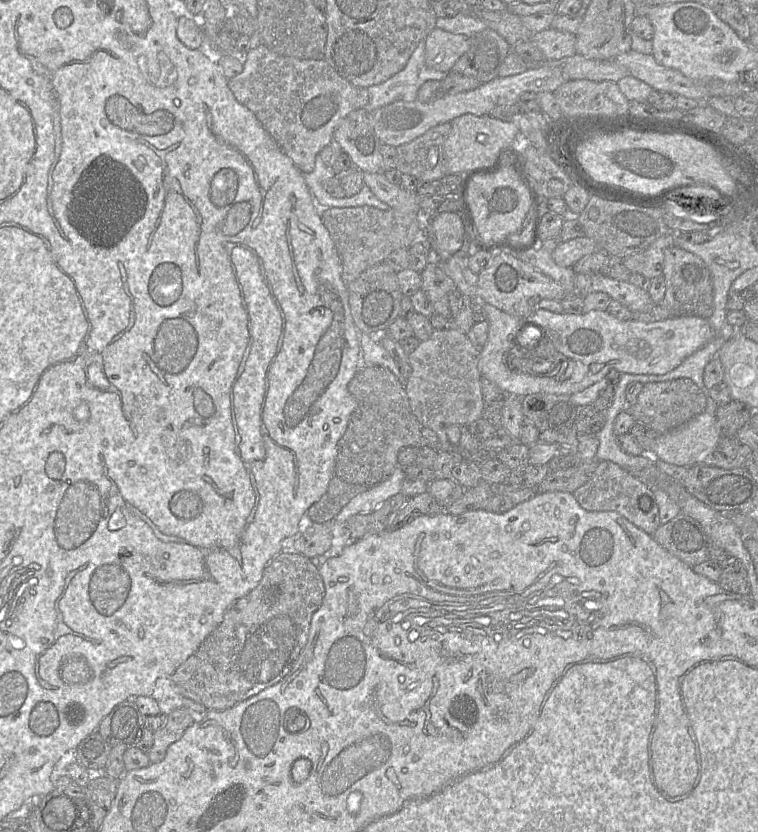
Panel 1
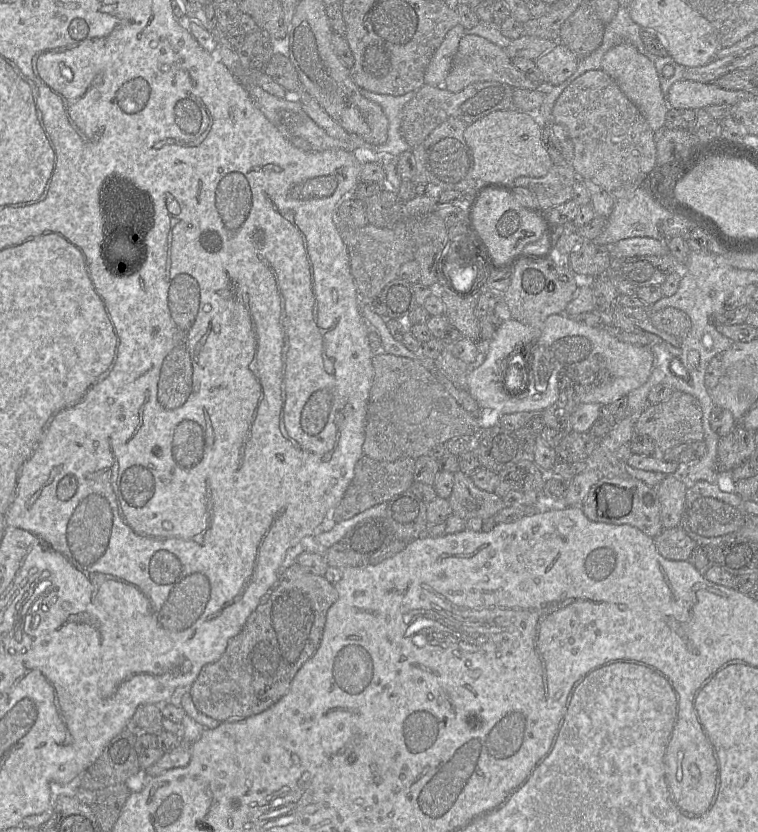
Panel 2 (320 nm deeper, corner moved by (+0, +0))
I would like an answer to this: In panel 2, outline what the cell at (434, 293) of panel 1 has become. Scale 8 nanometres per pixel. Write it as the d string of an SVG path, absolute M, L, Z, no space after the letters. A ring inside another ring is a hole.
M438 292L445 305L445 314L450 326L459 330L463 337L472 340L479 339L478 318L475 316L475 306L480 293Z

